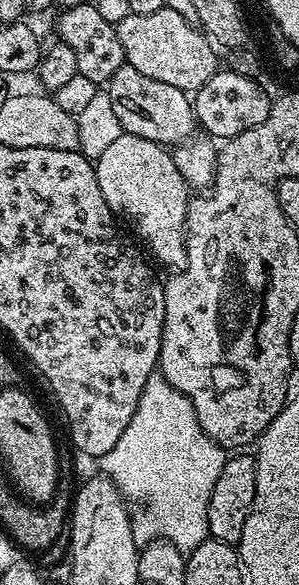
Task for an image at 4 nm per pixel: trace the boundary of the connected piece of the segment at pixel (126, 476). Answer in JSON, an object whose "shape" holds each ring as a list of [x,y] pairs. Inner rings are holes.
{"shape":[[[161,373],[148,377],[148,385],[144,385],[144,393],[140,393],[140,401],[136,405],[136,413],[132,413],[132,421],[128,421],[128,429],[120,433],[120,439],[106,455],[101,456],[101,474],[114,484],[114,488],[122,495],[126,511],[131,520],[138,519],[198,519],[204,521],[208,517],[208,501],[212,497],[212,485],[216,485],[216,477],[220,477],[220,469],[224,469],[227,452],[213,443],[200,429],[196,421],[196,413],[188,401]]]}

